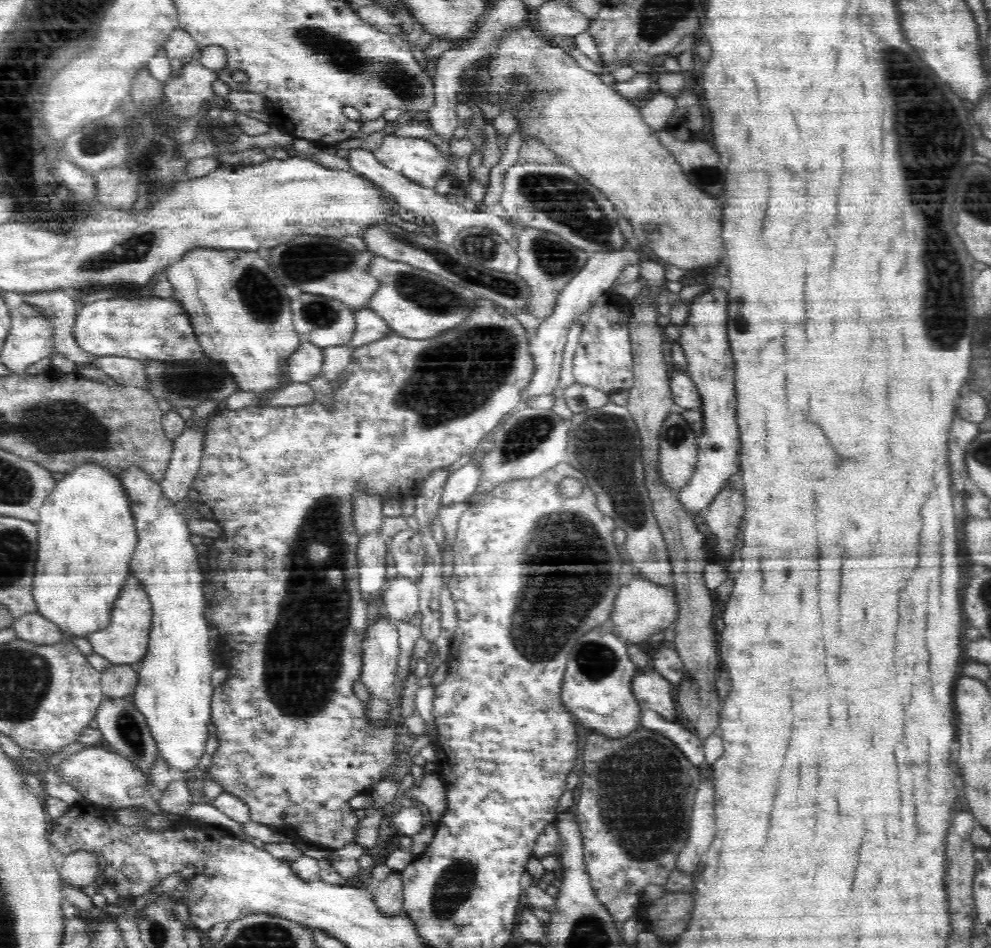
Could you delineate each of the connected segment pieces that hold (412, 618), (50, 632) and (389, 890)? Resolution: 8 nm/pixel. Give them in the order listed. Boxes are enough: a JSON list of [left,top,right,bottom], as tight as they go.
[[383,577,419,622],[12,611,64,645],[368,874,402,918]]

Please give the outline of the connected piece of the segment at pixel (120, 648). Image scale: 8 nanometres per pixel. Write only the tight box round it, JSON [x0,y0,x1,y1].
[88,583,153,667]

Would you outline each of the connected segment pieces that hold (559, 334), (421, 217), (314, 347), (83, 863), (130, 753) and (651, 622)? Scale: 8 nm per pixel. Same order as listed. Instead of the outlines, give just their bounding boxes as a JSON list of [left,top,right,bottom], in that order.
[[519,238,640,408],[347,150,518,244],[289,340,326,382],[59,852,98,891],[94,696,158,770],[607,579,677,645]]

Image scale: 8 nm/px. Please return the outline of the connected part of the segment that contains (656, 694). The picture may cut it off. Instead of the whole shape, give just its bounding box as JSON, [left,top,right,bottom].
[631,669,678,722]

